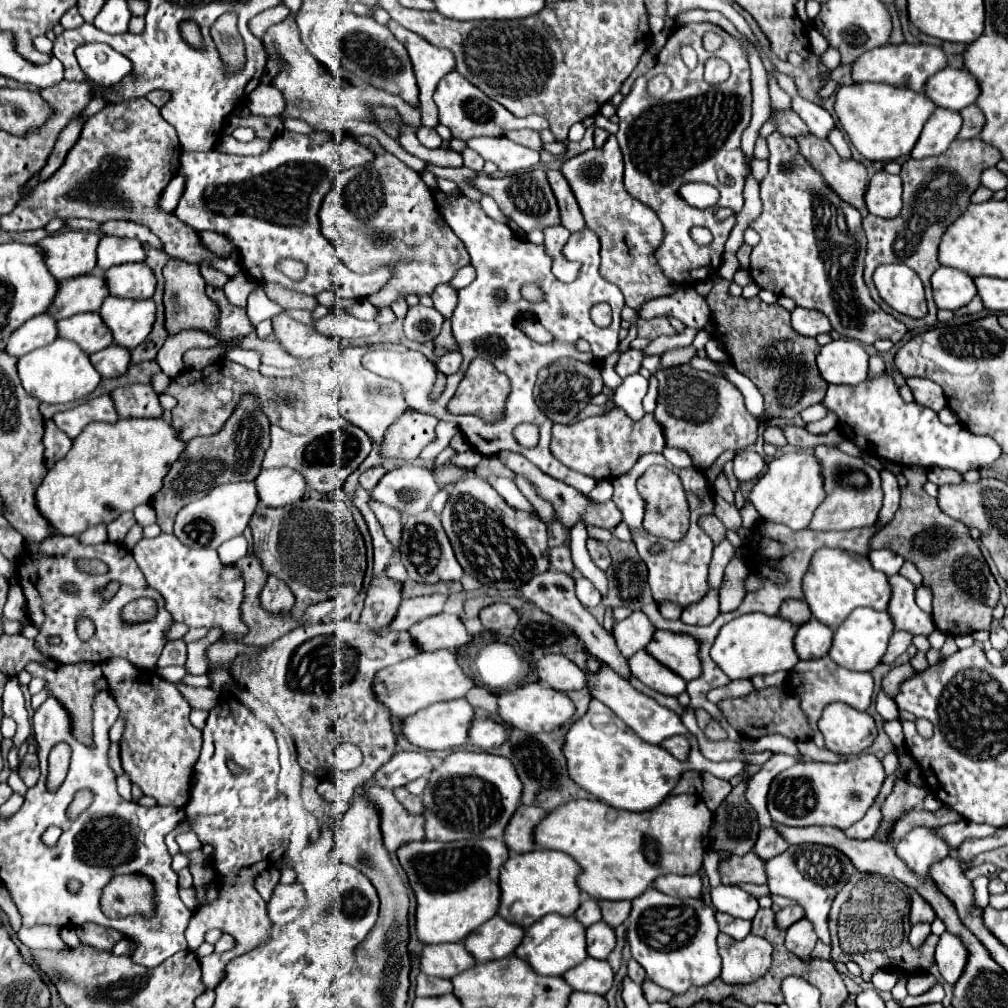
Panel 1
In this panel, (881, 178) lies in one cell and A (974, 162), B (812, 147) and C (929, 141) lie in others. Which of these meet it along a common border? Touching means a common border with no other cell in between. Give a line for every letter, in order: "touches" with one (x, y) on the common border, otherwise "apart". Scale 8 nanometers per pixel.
A: touches (901, 207)
B: touches (866, 189)
C: apart

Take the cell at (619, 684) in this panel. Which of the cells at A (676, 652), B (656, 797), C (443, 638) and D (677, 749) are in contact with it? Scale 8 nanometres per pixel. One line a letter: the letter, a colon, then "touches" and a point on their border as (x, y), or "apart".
A: apart
B: touches (624, 722)
C: apart
D: touches (673, 736)

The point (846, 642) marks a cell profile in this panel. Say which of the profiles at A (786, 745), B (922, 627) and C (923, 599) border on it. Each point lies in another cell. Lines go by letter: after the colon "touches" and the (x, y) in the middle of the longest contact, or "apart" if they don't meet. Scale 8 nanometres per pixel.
A: apart
B: touches (892, 619)
C: apart

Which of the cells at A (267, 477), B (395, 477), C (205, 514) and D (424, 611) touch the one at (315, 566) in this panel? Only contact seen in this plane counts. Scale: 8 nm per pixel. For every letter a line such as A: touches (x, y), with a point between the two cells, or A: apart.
A: touches (279, 506)
B: apart
C: touches (251, 517)
D: apart

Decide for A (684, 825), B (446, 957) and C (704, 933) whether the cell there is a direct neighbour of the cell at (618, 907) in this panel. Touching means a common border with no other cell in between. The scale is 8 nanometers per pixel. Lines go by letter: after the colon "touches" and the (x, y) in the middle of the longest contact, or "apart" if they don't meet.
A: touches (616, 900)
B: apart
C: touches (630, 912)

